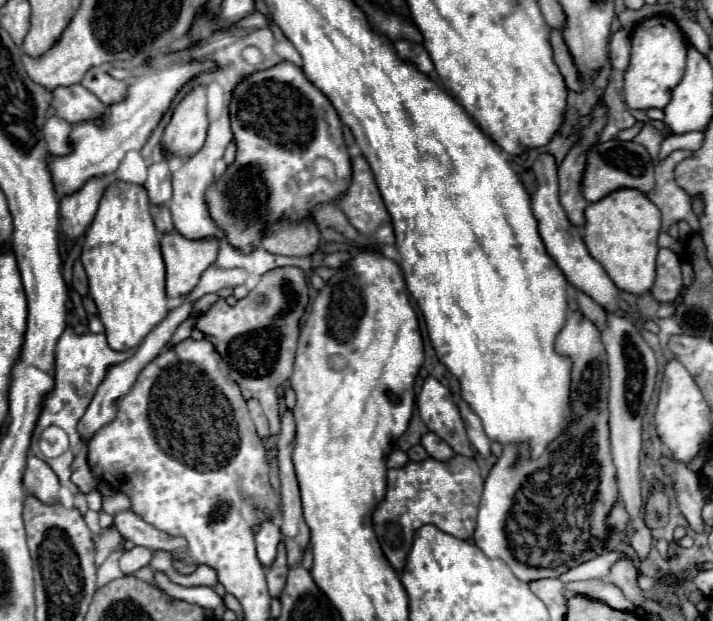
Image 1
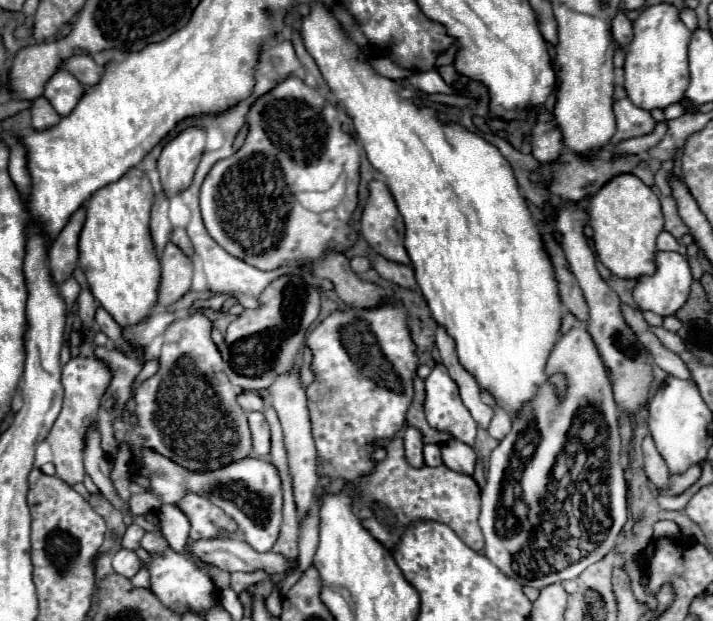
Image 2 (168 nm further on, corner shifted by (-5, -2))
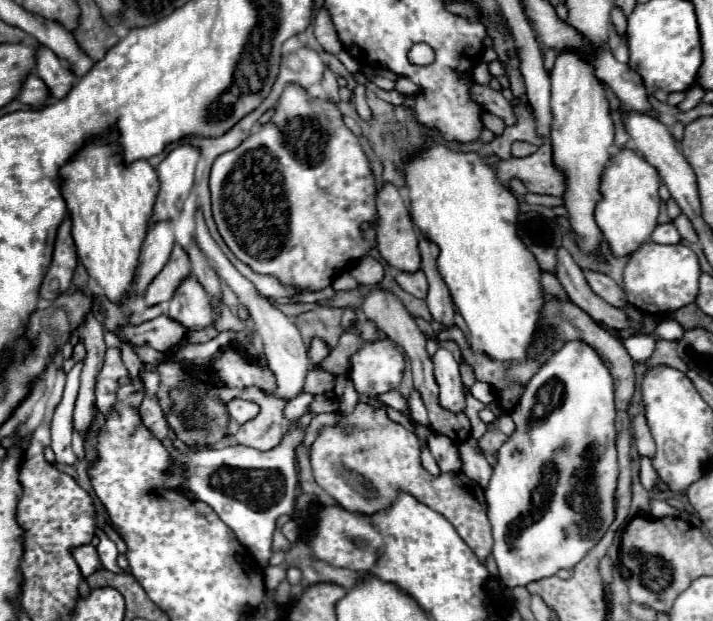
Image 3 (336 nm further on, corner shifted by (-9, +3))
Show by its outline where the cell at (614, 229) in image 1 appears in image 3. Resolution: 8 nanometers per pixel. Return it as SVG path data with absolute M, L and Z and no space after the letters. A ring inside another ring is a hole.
M621 149L611 157L601 179L599 187L601 201L595 207L595 221L615 257L627 257L635 253L655 231L661 209L657 189L659 189L657 169L651 167L639 155L635 155L635 151Z

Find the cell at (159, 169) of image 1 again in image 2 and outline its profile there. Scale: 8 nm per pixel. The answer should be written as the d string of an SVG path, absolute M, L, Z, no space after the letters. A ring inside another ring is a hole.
M159 194L155 198L155 204L153 204L153 210L151 210L151 240L155 244L155 250L157 254L163 252L165 244L169 242L171 238L171 224L169 224L169 218L167 218L167 210L169 210L169 198L165 194Z

